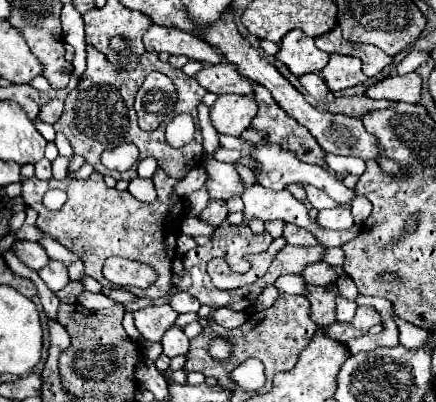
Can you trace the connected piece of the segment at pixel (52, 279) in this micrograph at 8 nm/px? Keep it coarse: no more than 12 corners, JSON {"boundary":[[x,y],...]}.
{"boundary":[[48,261],[38,271],[50,291],[68,285],[66,267]]}

